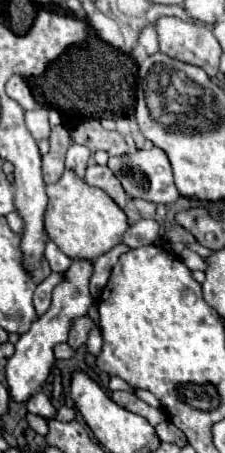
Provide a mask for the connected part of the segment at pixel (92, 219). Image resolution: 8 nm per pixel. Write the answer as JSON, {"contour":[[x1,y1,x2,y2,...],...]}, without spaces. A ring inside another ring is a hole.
{"contour":[[65,168,59,182,47,184,49,206,45,212,45,232,57,248,67,254,71,260,87,258,97,260,101,254,111,250,121,242,123,232,127,230,125,212,99,188,85,184,73,170]]}

